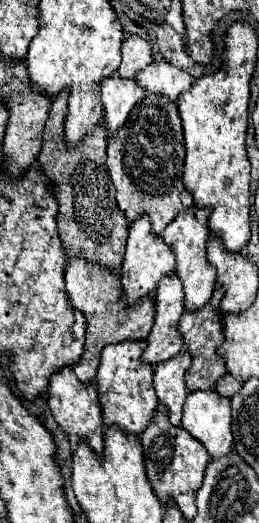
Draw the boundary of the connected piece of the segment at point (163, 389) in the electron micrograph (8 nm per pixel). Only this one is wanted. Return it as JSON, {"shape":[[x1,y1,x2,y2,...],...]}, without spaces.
{"shape":[[182,348,180,356,174,356,172,360,160,362,154,366,154,388,158,394,158,400,168,406,170,410,170,422,174,426,180,426,182,418,182,406,188,396,188,388,184,382,184,372,190,366,190,354,186,348]]}

